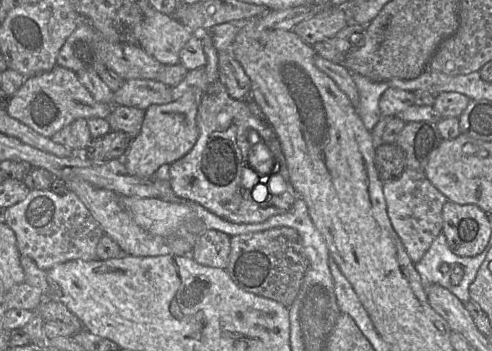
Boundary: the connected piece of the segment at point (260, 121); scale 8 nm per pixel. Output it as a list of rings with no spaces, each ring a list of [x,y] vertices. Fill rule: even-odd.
[[[202,31],[199,34],[203,50],[206,55],[206,65],[204,71],[207,78],[207,88],[202,92],[201,101],[197,112],[197,127],[198,138],[193,148],[182,158],[170,165],[169,183],[170,186],[179,198],[188,202],[195,202],[214,215],[221,217],[237,224],[253,224],[261,223],[274,215],[279,215],[287,212],[295,202],[297,194],[290,182],[289,173],[285,163],[285,158],[282,153],[281,145],[278,137],[272,127],[265,121],[264,118],[255,116],[246,100],[235,100],[229,96],[224,85],[219,81],[218,71],[218,51],[213,45],[212,36],[208,31]],[[250,130],[256,130],[263,142],[269,148],[272,154],[272,170],[271,172],[261,171],[259,176],[260,181],[268,188],[268,196],[263,202],[256,202],[252,198],[249,188],[244,187],[243,177],[246,166],[253,166],[249,163],[250,160]]]

